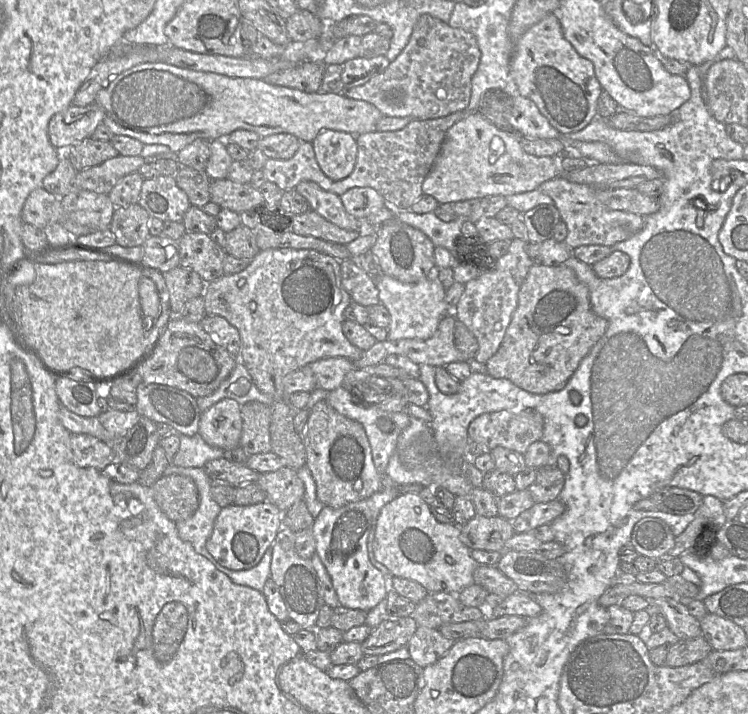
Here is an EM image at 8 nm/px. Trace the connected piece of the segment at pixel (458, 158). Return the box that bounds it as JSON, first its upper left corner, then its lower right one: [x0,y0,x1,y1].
[422,112,562,204]

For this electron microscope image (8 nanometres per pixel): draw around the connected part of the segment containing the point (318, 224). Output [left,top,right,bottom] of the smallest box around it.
[293,210,360,245]

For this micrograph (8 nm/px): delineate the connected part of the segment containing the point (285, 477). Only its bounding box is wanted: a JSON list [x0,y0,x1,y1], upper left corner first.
[257,466,305,512]

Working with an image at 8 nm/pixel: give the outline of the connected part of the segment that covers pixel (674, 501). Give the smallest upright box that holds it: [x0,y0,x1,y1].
[649,487,703,515]

